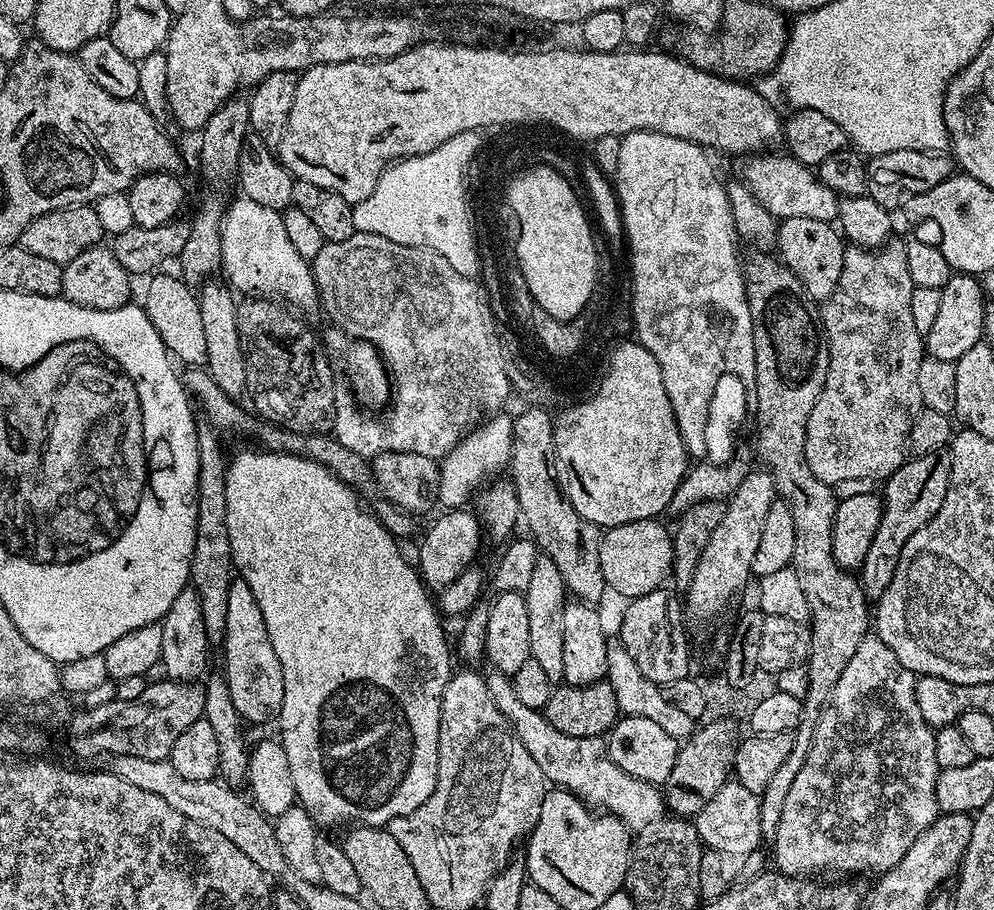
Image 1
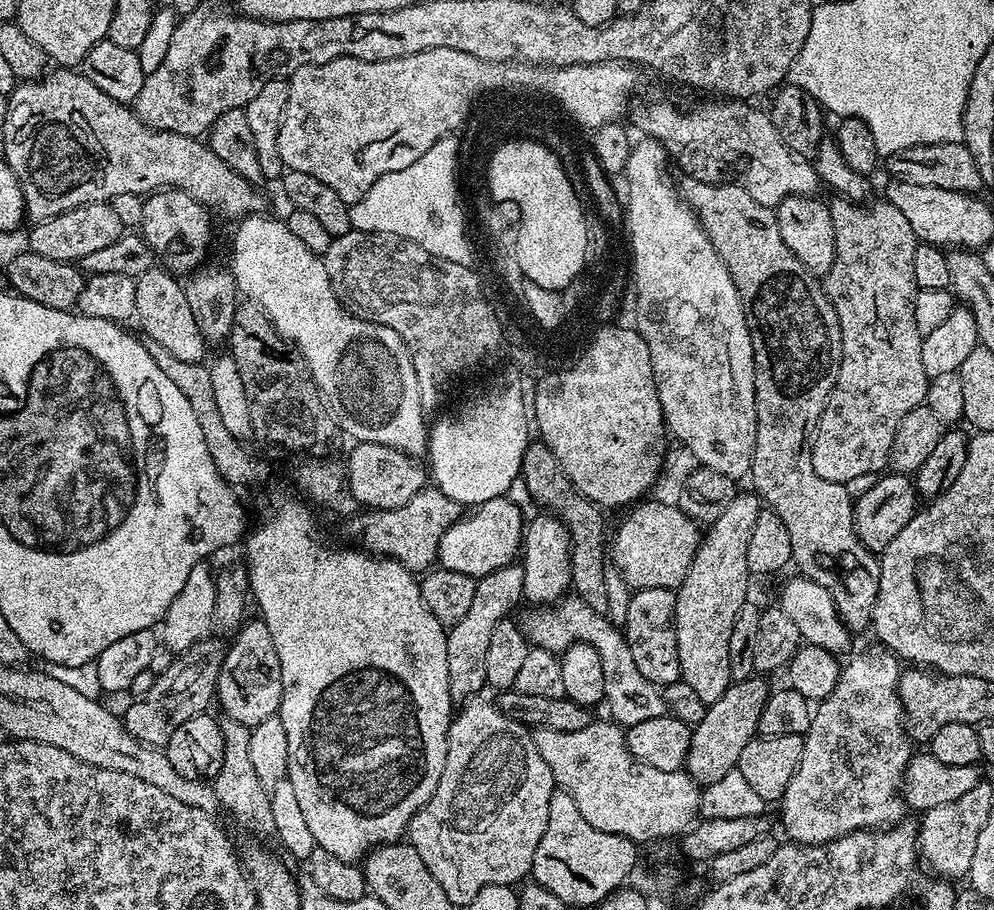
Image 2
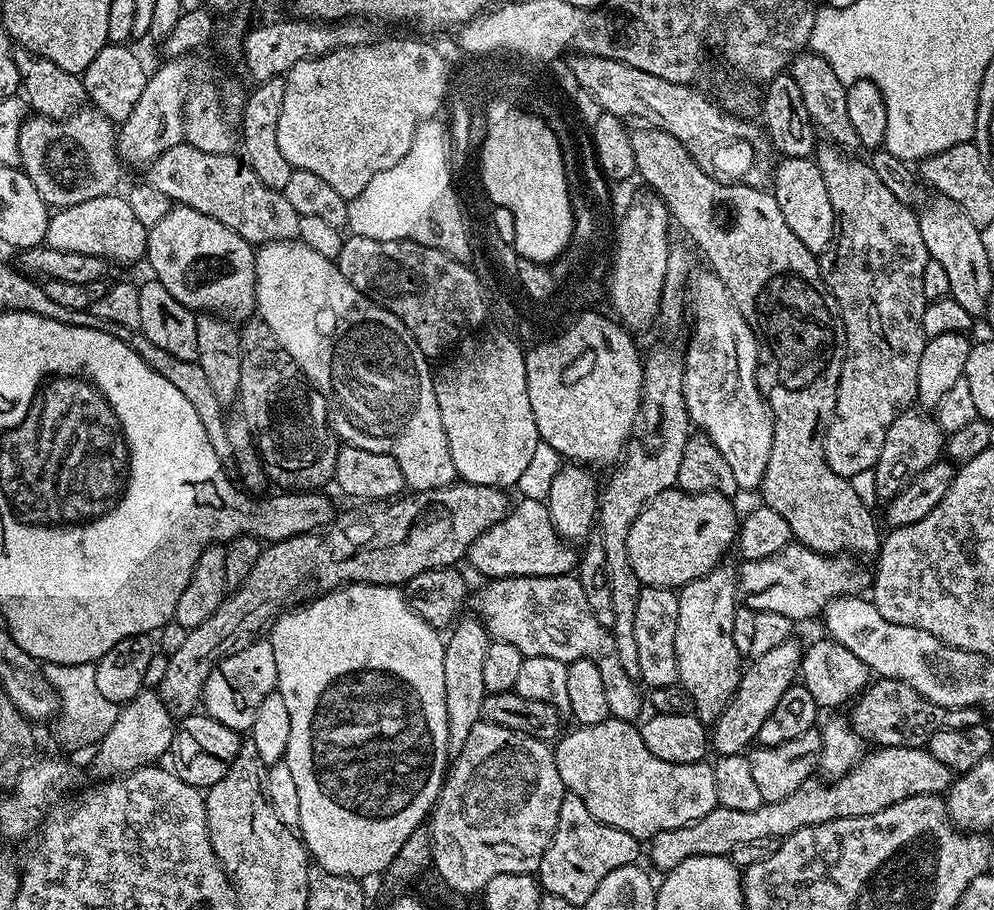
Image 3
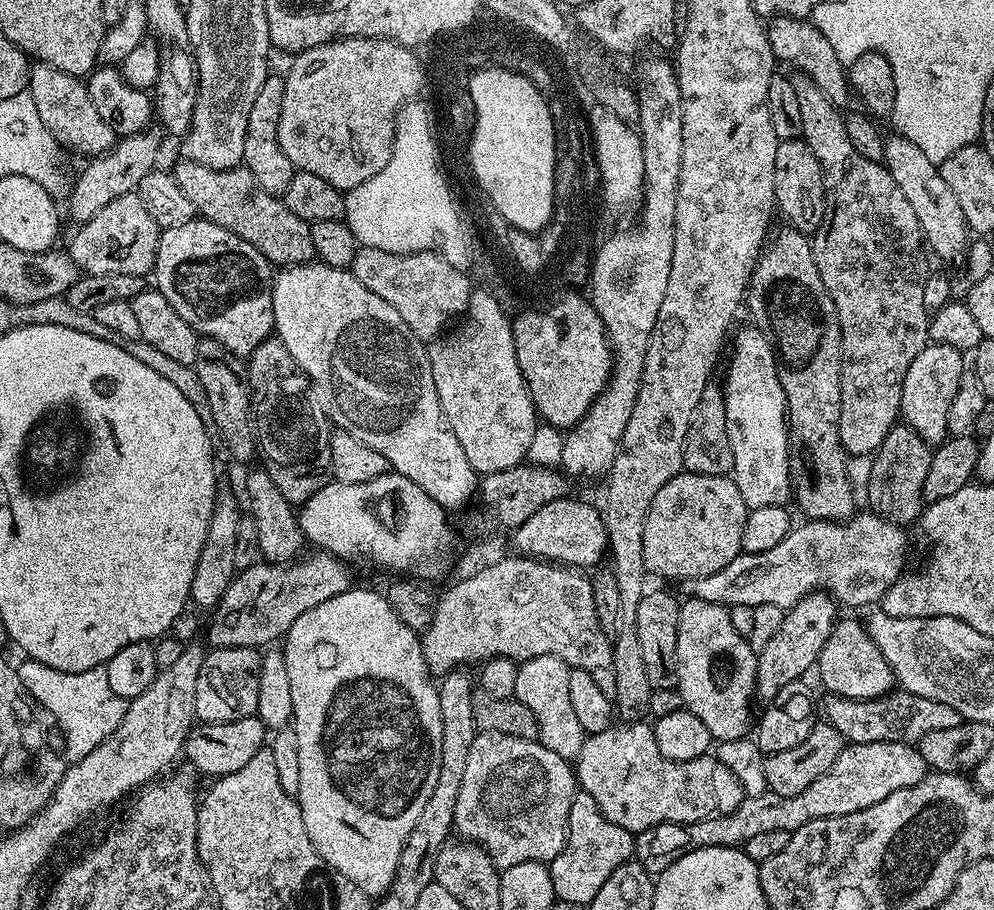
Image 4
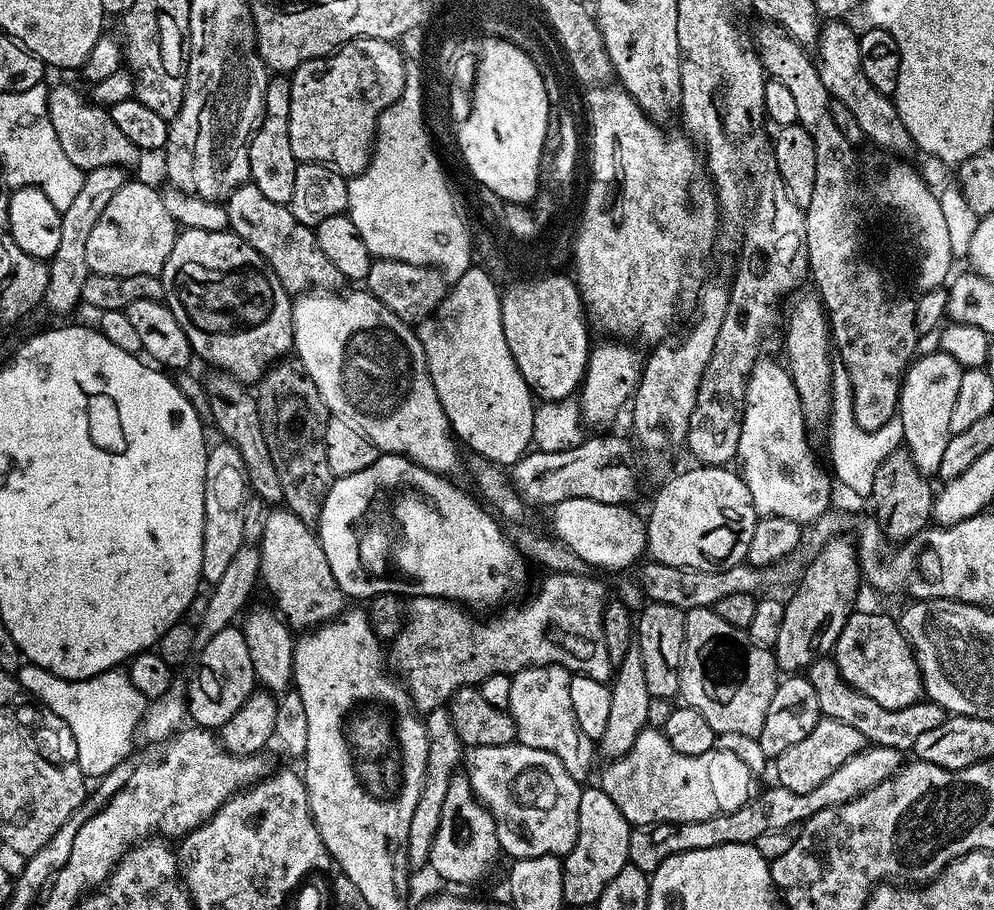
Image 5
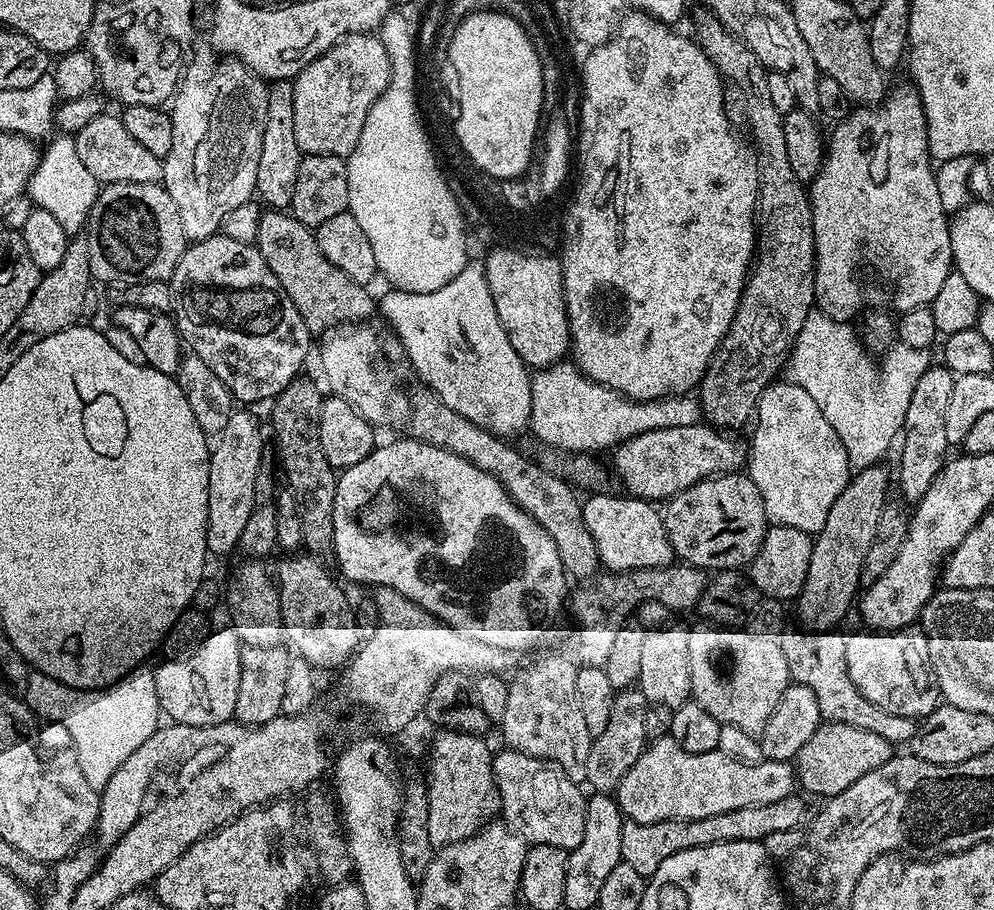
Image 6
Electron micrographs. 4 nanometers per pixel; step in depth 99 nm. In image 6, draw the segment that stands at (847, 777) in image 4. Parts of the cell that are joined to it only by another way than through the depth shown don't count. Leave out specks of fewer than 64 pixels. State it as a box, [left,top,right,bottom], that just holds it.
[621,794,804,878]

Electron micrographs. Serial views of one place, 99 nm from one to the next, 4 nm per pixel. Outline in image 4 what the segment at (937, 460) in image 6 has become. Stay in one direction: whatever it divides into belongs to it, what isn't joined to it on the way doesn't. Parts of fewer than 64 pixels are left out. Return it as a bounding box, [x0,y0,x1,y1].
[900,343,966,446]

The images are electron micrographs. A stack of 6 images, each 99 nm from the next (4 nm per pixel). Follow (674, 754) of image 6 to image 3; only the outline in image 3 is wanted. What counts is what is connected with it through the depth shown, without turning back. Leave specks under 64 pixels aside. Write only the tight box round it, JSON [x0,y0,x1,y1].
[554,718,718,842]

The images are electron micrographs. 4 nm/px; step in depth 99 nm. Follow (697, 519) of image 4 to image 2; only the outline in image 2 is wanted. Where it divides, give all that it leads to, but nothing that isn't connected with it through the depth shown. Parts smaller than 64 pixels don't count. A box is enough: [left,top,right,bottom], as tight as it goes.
[610,498,702,590]

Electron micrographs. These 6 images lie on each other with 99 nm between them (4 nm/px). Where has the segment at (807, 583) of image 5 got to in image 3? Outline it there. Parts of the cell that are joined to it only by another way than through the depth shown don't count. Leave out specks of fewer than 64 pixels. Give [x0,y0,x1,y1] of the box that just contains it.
[710,642,801,757]

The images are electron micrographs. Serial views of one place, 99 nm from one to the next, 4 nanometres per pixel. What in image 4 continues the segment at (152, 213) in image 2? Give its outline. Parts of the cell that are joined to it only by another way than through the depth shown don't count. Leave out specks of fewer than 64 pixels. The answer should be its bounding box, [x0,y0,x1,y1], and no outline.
[155,218,276,356]

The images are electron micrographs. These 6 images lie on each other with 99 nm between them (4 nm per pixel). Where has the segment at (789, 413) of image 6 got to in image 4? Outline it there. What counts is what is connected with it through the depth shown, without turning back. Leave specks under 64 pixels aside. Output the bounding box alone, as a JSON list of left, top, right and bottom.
[723,326,793,510]

